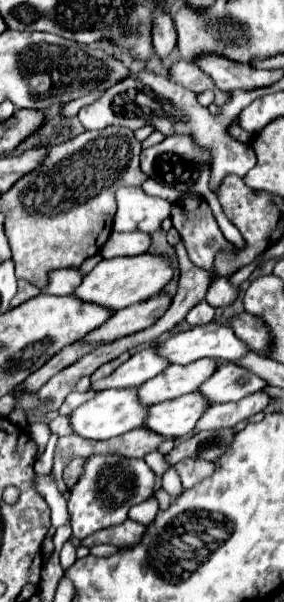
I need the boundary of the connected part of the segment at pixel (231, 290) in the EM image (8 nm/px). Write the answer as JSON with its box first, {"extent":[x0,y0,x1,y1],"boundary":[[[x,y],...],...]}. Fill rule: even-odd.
{"extent":[206,278,238,308],"boundary":[[[214,278],[208,294],[206,294],[206,302],[214,308],[218,306],[226,306],[226,304],[232,304],[238,296],[238,288],[234,288],[228,278]]]}

